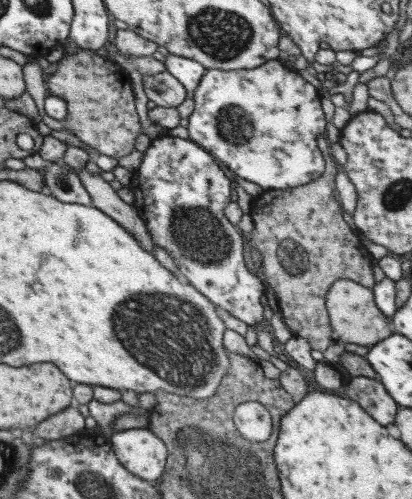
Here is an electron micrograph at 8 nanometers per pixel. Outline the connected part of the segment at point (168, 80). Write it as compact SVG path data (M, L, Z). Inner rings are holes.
M166 70L154 75L143 74L141 82L144 94L156 107L177 107L186 99L186 89Z

